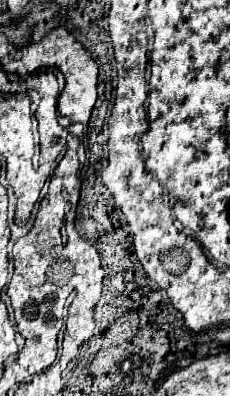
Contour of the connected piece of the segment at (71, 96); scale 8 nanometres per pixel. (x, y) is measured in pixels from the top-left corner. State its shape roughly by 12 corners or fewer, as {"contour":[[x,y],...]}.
{"contour":[[76,41],[76,57],[54,57],[66,85],[58,112],[88,125],[98,63]]}

